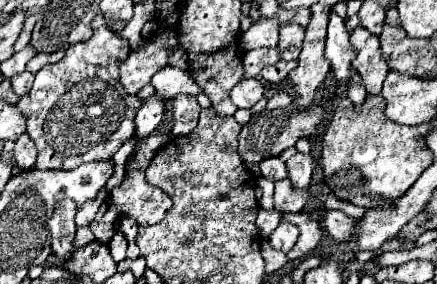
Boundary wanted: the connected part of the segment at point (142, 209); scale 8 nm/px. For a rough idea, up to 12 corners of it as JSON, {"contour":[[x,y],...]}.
{"contour":[[152,132],[126,166],[112,190],[120,214],[140,226],[156,224],[172,206],[144,168],[168,142]]}

